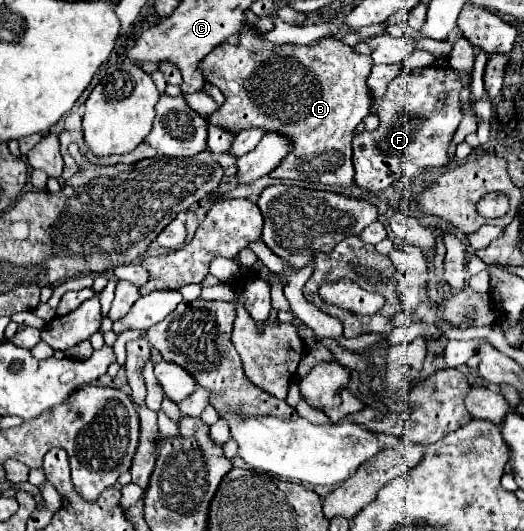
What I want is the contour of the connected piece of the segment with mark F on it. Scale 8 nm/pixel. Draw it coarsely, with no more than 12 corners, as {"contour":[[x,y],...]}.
{"contour":[[402,70],[354,138],[356,186],[448,164],[468,72]]}

